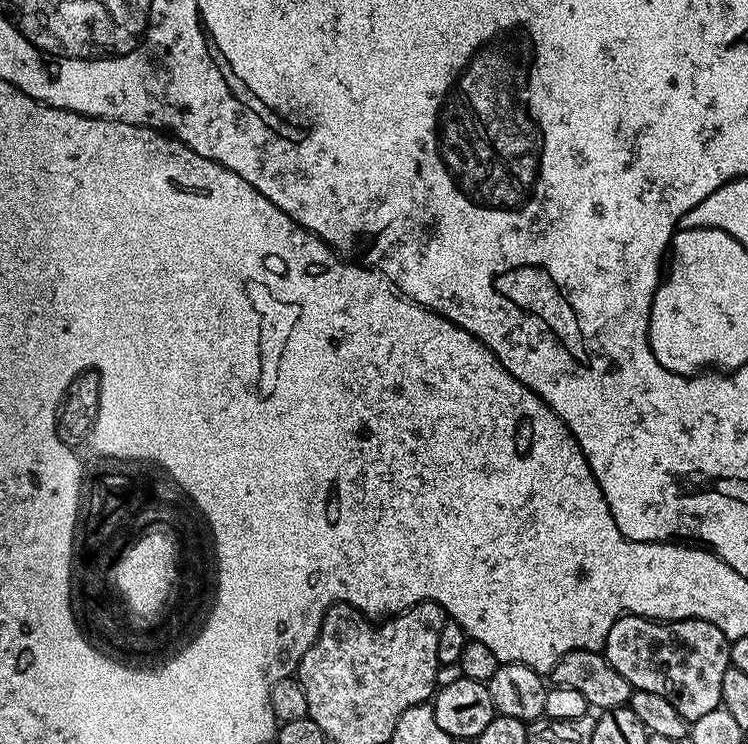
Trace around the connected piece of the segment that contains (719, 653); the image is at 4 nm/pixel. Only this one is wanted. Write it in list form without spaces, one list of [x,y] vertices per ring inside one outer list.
[[[619,616],[606,634],[602,654],[632,684],[635,690],[646,690],[650,694],[662,694],[682,718],[689,722],[710,714],[710,710],[721,707],[722,674],[730,667],[730,641],[728,637],[705,620],[649,620],[647,616]]]

